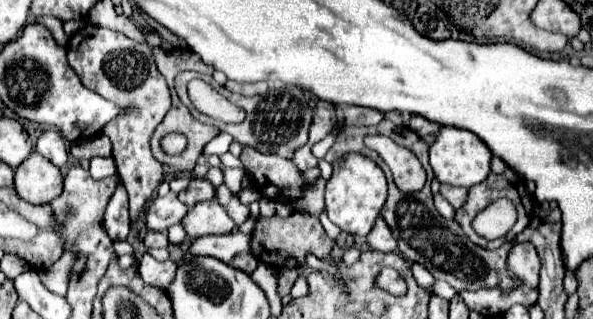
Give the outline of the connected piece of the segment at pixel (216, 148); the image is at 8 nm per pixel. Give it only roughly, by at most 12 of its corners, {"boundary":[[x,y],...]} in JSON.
{"boundary":[[219,133],[205,149],[201,159],[229,151],[233,137]]}

